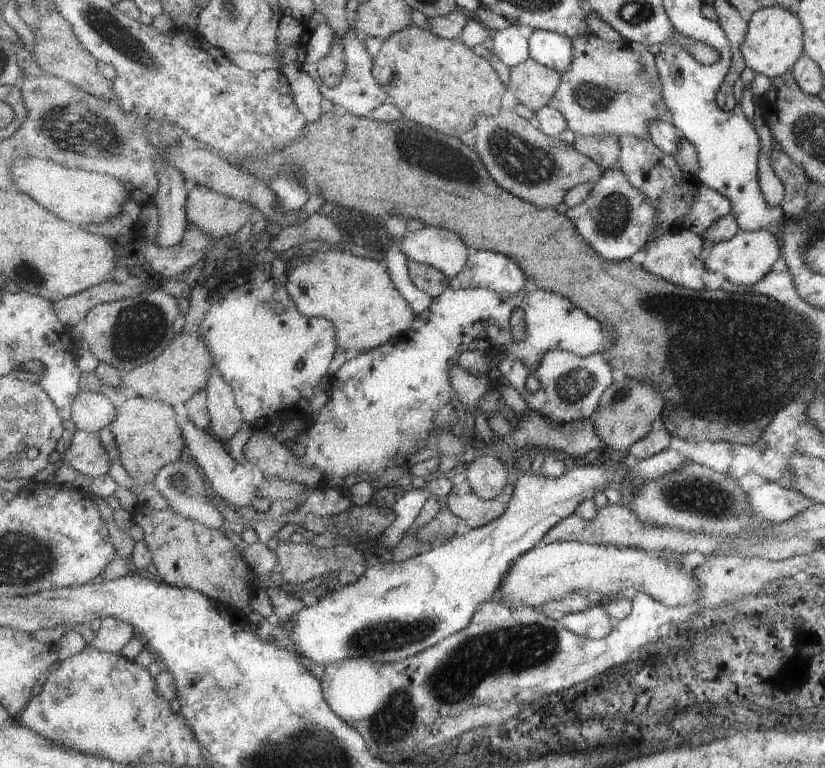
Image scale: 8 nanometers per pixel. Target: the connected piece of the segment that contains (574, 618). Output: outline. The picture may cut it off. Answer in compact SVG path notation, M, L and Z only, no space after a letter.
M602 604L591 605L587 610L565 615L561 624L573 630L581 638L607 638L614 628L615 621L609 616Z

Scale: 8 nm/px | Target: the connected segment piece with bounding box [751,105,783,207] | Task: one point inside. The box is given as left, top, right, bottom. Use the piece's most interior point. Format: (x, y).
(771, 189)

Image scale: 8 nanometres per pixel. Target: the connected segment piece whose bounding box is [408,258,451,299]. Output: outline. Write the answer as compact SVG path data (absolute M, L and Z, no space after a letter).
M409 258L408 267L413 284L419 290L426 292L431 299L440 297L450 286L451 279L448 275L433 266L421 264Z

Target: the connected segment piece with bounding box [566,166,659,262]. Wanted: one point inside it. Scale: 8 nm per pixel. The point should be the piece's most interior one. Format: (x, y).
(617, 220)

